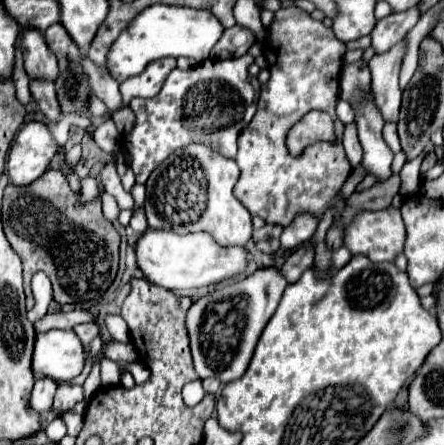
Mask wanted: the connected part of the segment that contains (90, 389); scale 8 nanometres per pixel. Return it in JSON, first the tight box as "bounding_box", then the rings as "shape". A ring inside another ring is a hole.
{"bounding_box":[83,363,101,401],"shape":[[[97,363],[97,365],[93,365],[93,369],[91,369],[91,373],[89,373],[89,377],[87,377],[85,385],[83,385],[85,401],[89,401],[97,393],[99,387],[101,387],[101,381],[99,381],[99,363]]]}

